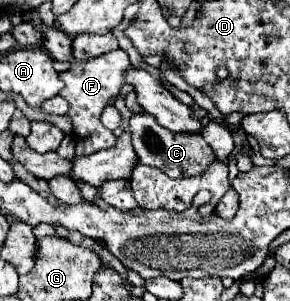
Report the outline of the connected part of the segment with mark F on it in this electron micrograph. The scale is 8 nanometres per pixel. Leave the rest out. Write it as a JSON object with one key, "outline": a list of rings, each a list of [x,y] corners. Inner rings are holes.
{"outline":[[[117,49],[113,53],[89,59],[83,65],[73,63],[67,71],[60,73],[59,76],[67,76],[67,85],[61,89],[59,95],[67,99],[71,105],[69,117],[73,119],[73,141],[77,143],[77,157],[87,157],[115,145],[117,141],[115,135],[101,125],[99,115],[105,109],[107,101],[117,97],[121,85],[125,83],[127,67],[129,67],[129,55],[123,49]]]}

